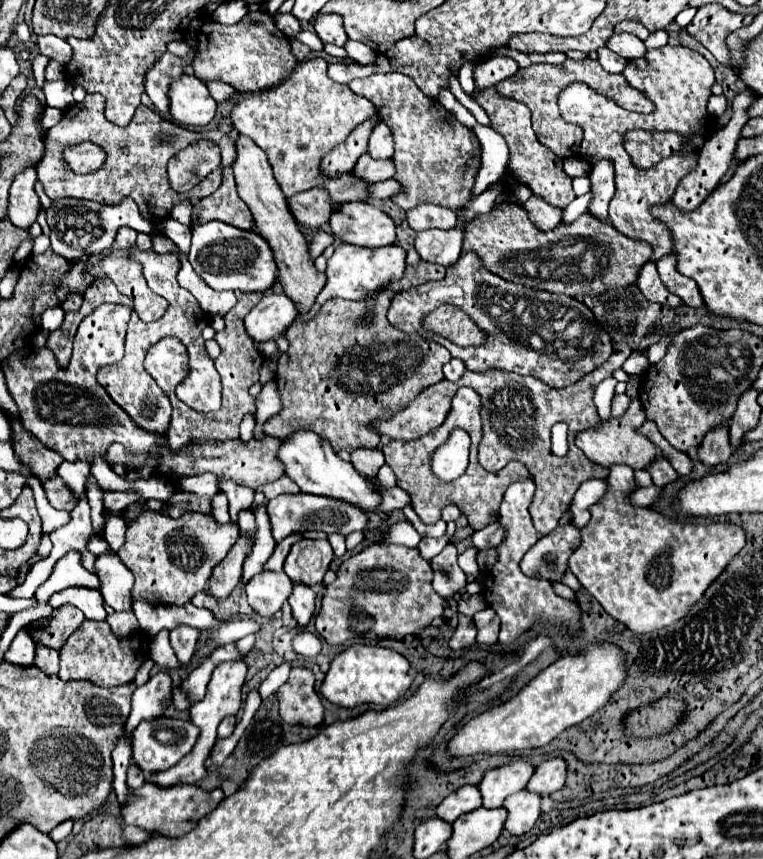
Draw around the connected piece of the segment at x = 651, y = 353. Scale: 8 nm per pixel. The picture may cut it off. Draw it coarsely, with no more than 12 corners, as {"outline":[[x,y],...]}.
{"outline":[[672,336],[648,348],[648,366],[662,360]]}

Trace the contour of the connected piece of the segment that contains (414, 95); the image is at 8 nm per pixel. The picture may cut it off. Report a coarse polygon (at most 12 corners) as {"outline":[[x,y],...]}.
{"outline":[[404,74],[348,88],[394,136],[390,200],[454,212],[472,198],[482,148]]}

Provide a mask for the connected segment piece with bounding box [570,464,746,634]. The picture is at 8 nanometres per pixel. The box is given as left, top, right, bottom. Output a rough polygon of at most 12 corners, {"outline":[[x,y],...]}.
{"outline":[[614,464],[570,570],[634,634],[684,618],[738,524],[630,502]]}

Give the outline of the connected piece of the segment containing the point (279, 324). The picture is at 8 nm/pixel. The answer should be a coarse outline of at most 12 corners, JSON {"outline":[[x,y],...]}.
{"outline":[[268,292],[244,320],[256,344],[276,340],[296,316],[282,292]]}

